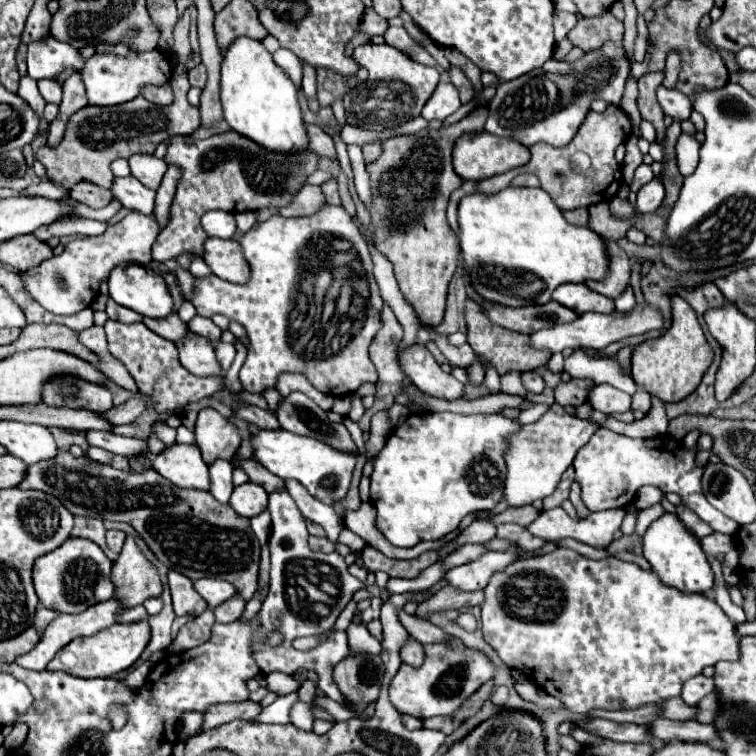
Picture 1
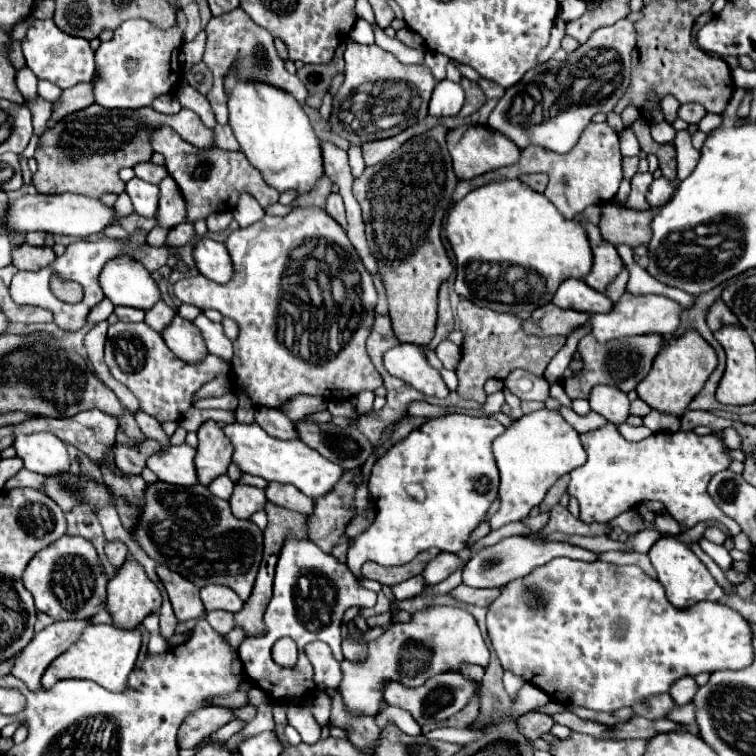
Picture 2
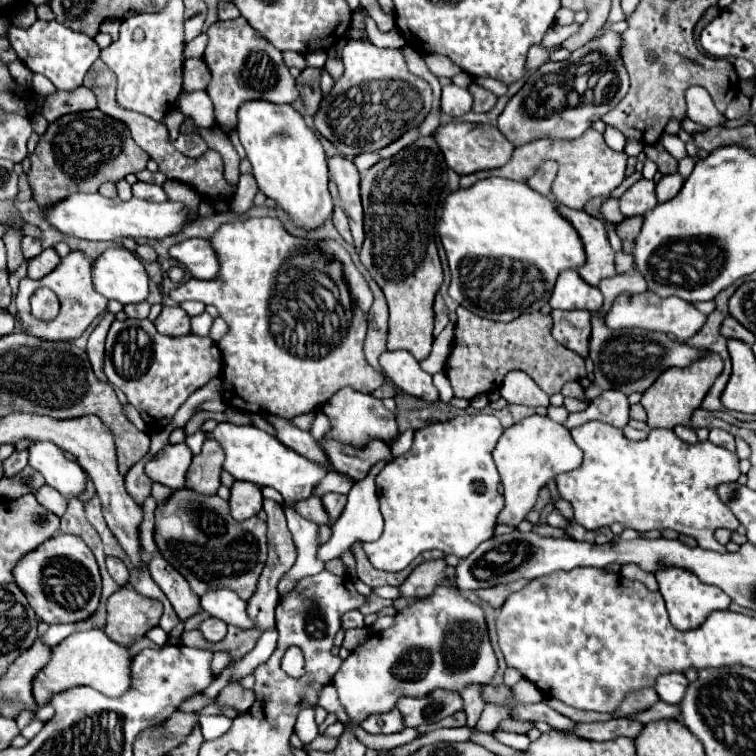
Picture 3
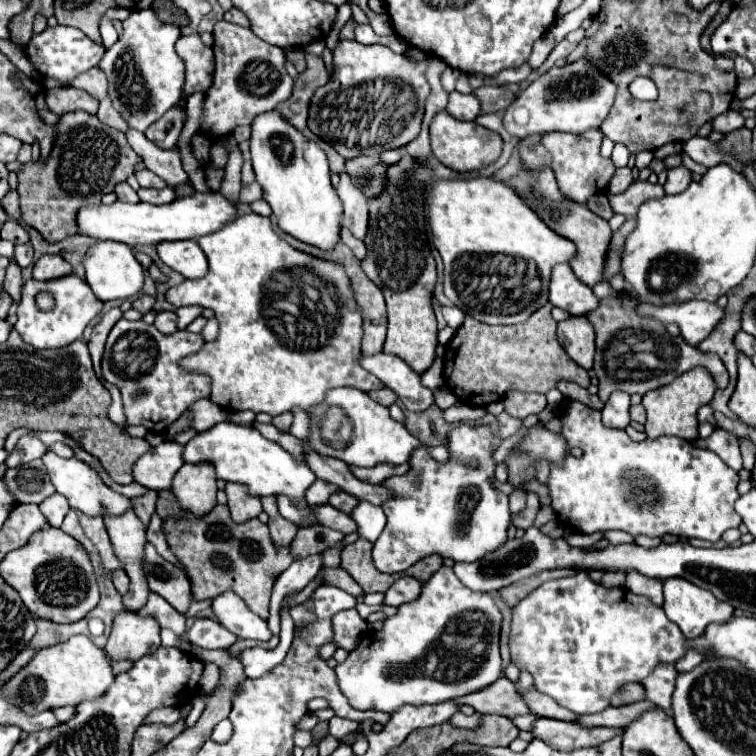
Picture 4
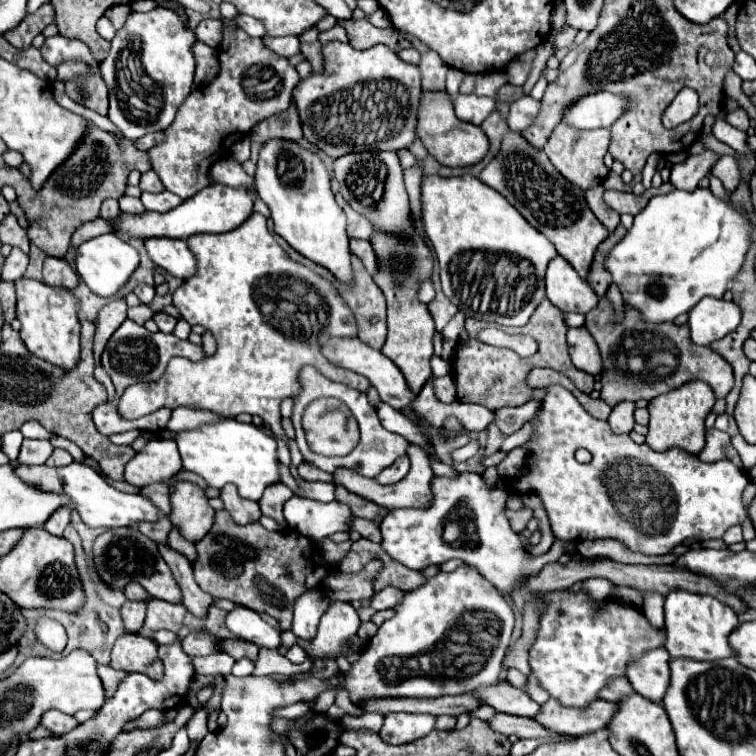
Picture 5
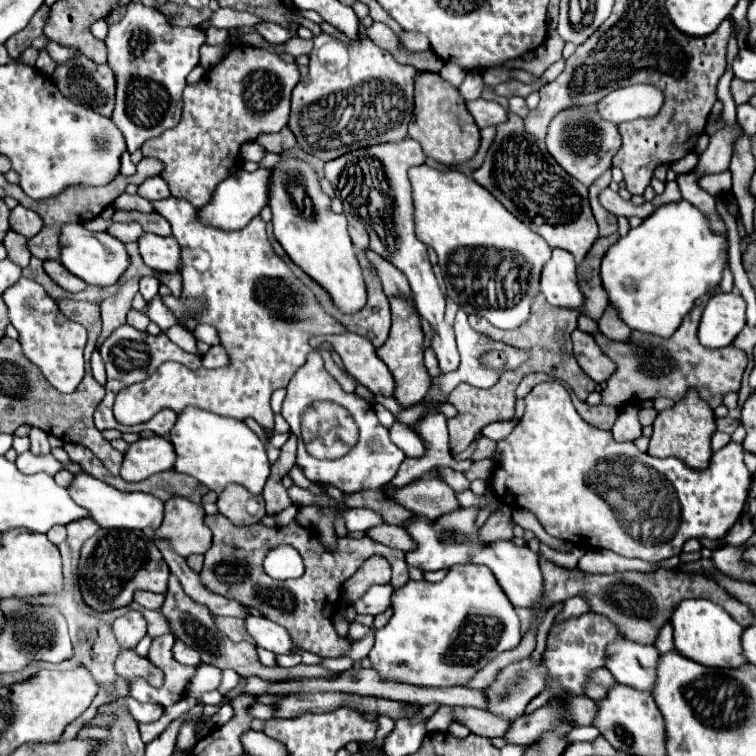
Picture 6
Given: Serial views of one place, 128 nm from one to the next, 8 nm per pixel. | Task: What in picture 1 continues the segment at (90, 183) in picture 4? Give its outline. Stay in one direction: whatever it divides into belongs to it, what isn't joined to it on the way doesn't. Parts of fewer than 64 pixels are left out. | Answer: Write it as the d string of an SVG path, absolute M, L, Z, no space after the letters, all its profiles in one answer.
M174 74L170 78L170 84L174 90L174 102L168 106L156 106L144 100L144 96L138 96L136 100L130 100L112 108L84 106L82 110L72 114L60 146L56 148L42 146L36 152L36 158L48 170L48 178L64 184L66 188L72 188L80 180L90 180L98 186L110 188L114 180L114 174L110 170L112 160L130 158L136 152L152 154L162 140L170 136L192 134L200 126L200 114L198 114L198 108L192 106L186 98L186 92L190 88L188 78L186 74Z

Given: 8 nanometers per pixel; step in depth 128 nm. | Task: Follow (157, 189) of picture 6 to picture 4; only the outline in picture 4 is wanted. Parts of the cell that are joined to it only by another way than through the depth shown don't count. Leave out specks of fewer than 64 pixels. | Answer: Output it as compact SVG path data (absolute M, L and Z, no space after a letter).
M140 170L140 172L136 172L136 178L138 178L140 186L144 186L144 188L164 188L164 186L166 186L164 180L160 180L160 176L156 176L156 174L150 172L150 170Z

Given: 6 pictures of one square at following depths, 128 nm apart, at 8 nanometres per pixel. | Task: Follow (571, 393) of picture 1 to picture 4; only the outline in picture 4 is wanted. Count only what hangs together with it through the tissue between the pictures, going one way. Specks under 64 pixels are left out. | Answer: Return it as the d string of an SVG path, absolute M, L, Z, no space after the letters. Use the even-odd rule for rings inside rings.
M604 298L600 300L600 306L592 312L588 312L588 320L592 322L596 330L596 356L594 356L594 372L598 376L598 398L608 400L608 396L614 390L622 390L626 394L646 394L654 388L660 388L668 382L672 382L676 376L696 368L704 366L710 370L710 374L716 380L718 388L724 388L728 384L728 372L720 356L700 352L696 346L690 346L684 342L682 336L672 338L666 328L660 322L642 318L636 314L636 298ZM672 344L676 346L674 358L672 358ZM666 358L666 370L660 368ZM616 378L616 384L614 384Z

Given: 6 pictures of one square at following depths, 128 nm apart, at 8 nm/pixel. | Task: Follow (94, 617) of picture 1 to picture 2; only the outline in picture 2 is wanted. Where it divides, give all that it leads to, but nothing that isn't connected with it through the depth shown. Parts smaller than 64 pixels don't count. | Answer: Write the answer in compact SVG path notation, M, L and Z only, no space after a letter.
M62 620L46 626L32 638L28 648L20 652L12 674L24 680L30 690L38 690L40 678L50 662L66 652L70 644L74 644L88 624L90 620Z

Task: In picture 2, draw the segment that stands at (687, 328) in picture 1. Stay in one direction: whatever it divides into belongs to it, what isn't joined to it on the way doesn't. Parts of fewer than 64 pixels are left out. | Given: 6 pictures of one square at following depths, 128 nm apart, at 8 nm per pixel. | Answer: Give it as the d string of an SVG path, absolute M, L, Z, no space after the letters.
M686 328L682 336L674 340L666 340L662 344L660 352L652 362L648 376L636 386L636 392L646 404L650 404L650 408L666 414L682 416L690 400L702 390L704 382L708 380L716 364L718 364L718 358L714 348L694 328Z

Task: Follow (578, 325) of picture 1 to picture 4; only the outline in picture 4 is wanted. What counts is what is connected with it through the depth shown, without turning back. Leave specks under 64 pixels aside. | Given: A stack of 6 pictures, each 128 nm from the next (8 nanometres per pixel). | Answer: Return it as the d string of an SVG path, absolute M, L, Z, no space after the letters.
M688 300L660 308L640 302L636 310L640 312L640 316L658 320L662 324L678 324L680 336L692 346L702 342L724 316L724 308L702 300Z

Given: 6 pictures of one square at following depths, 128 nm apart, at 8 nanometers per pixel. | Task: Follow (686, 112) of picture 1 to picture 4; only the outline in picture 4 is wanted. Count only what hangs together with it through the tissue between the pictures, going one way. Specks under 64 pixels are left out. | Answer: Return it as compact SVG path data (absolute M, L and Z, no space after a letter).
M728 110L728 112L724 112L724 114L720 114L720 116L716 116L712 120L712 128L716 132L722 132L722 134L738 130L742 126L744 126L744 116L738 114L738 112L734 112L734 110Z

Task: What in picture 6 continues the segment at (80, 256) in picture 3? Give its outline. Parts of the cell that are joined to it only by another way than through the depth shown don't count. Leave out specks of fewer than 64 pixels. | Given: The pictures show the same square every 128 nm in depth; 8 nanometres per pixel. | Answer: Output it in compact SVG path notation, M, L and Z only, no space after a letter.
M20 278L12 288L2 294L8 306L10 324L20 334L20 344L24 354L42 370L46 380L60 392L74 392L84 376L84 344L86 328L68 320L56 300L52 300L46 290L28 278Z

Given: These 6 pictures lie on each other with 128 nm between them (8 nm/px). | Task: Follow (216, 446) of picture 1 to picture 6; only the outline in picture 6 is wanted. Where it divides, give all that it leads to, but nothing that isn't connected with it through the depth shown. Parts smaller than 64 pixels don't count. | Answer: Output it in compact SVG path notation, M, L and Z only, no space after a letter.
M172 496L164 504L164 522L154 532L168 538L180 556L204 554L212 544L212 532L204 524L204 508L184 496Z

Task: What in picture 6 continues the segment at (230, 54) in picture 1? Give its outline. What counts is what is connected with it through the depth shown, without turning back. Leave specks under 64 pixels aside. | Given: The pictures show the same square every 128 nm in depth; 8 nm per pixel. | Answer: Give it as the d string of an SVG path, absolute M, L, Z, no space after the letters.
M280 156L280 160L270 170L268 192L274 236L286 254L294 260L294 264L298 264L308 276L312 276L330 292L334 304L342 312L360 310L366 304L366 286L346 230L346 218L344 214L332 212L330 196L322 192L316 170L300 158Z

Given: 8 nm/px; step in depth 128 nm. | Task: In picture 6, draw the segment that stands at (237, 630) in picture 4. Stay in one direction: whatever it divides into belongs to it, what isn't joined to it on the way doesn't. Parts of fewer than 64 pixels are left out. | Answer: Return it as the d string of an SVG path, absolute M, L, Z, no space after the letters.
M248 616L244 620L244 628L260 648L266 648L274 654L290 654L294 650L294 642L290 634L282 626L270 622L264 616Z

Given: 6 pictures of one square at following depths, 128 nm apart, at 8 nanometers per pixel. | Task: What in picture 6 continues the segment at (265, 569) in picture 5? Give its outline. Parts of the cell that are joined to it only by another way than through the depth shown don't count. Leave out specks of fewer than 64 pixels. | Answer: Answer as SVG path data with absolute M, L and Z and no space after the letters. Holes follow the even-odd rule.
M214 514L212 516L212 548L204 554L204 568L200 572L200 580L206 588L212 588L212 592L236 600L244 606L258 608L262 616L268 620L284 626L292 640L296 640L296 646L302 650L308 650L312 654L318 654L320 658L340 658L348 656L350 660L358 662L368 656L374 644L374 632L364 636L362 640L350 640L348 636L340 636L332 626L332 614L338 606L338 594L340 584L350 578L372 554L384 556L392 566L392 588L402 588L410 576L408 576L408 564L404 560L404 552L388 548L384 544L374 542L372 538L364 536L360 540L352 538L340 538L338 548L334 552L326 550L316 532L302 528L296 520L292 520L284 528L266 528L264 524L252 524L252 526L234 526L226 516ZM278 544L290 544L294 546L304 564L306 572L300 578L294 580L274 580L270 578L262 562L266 554L276 548Z

